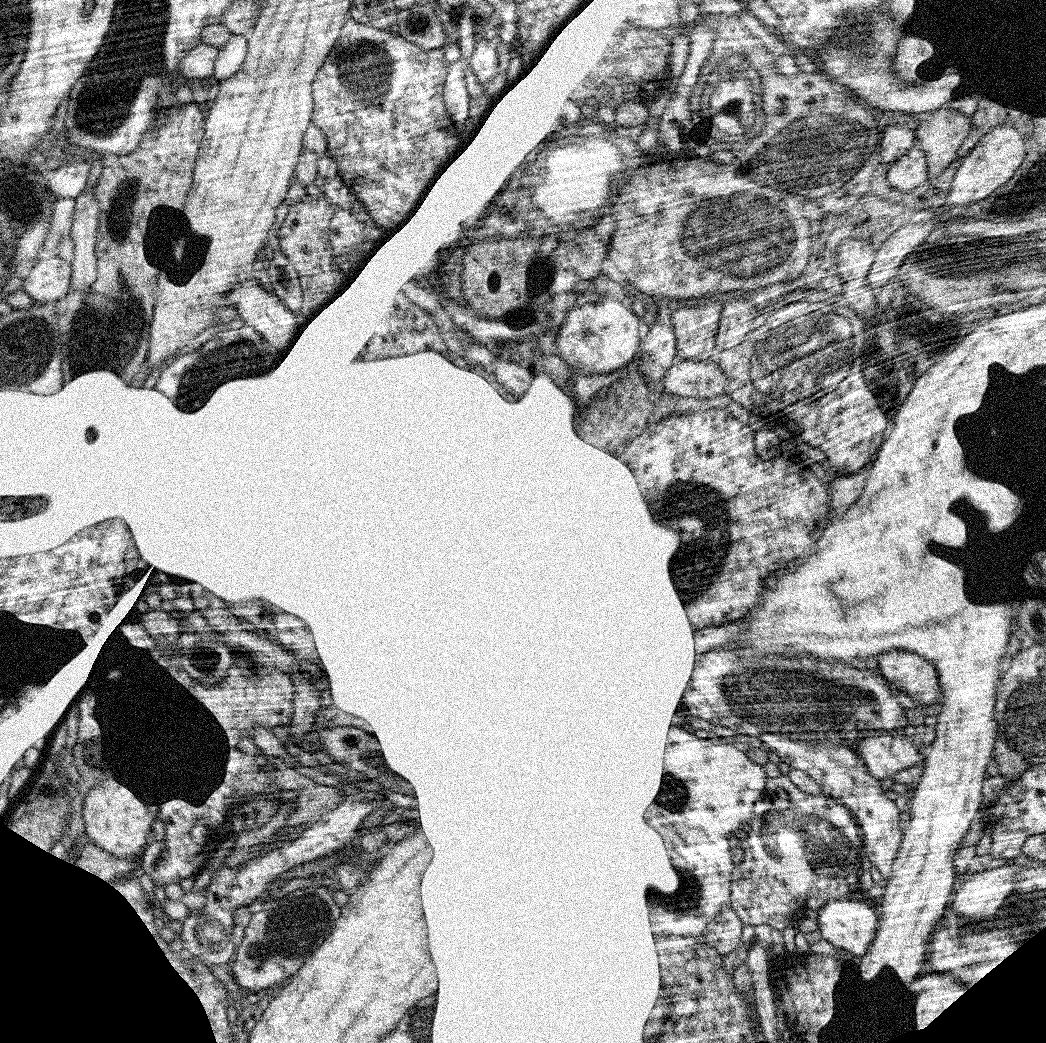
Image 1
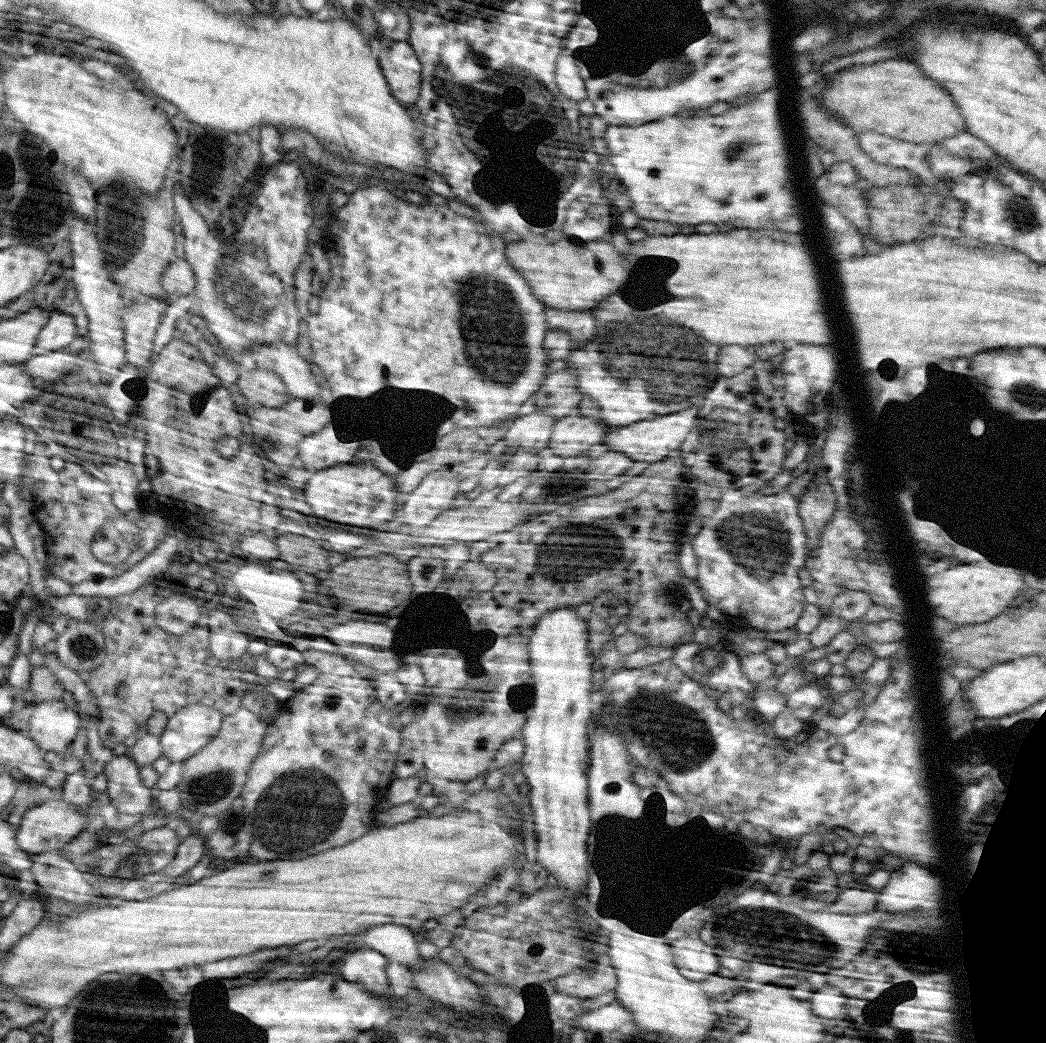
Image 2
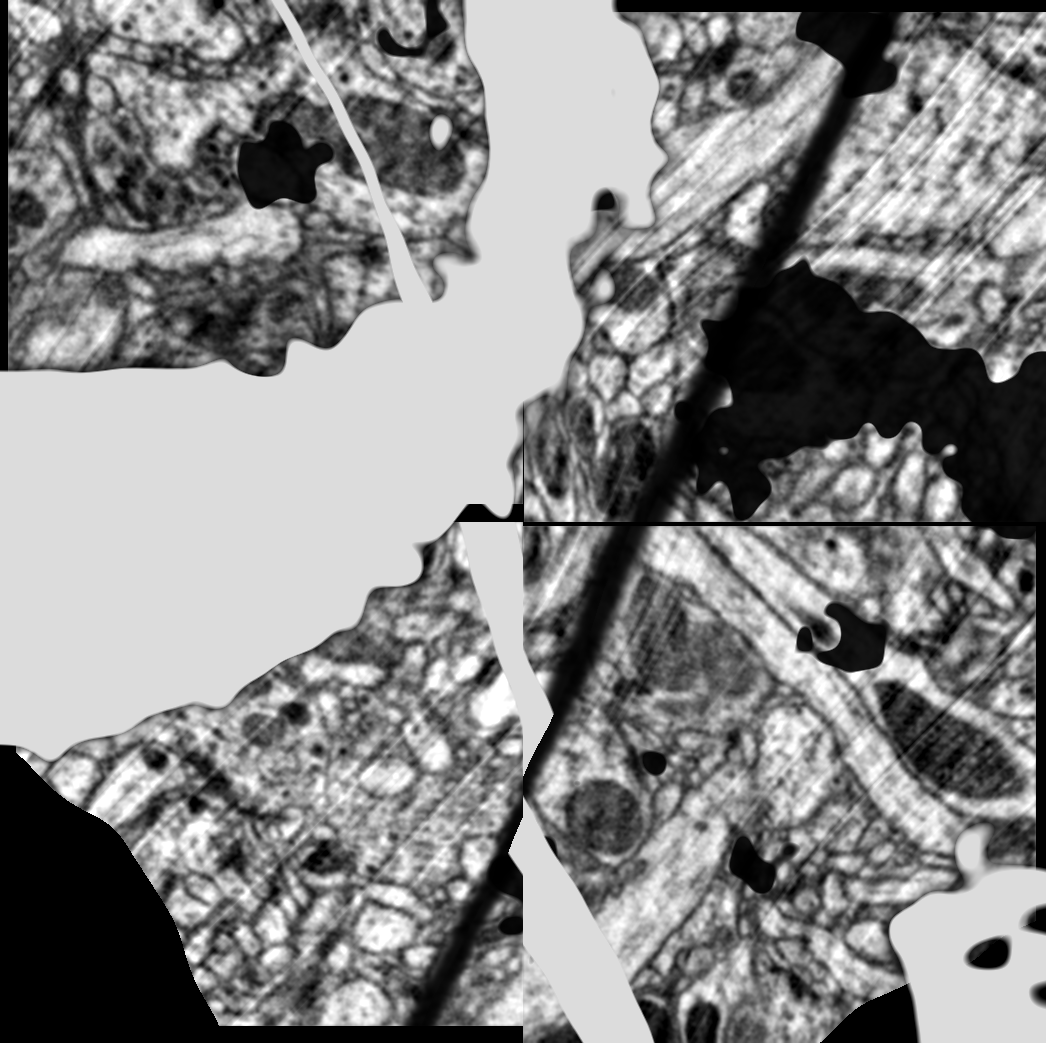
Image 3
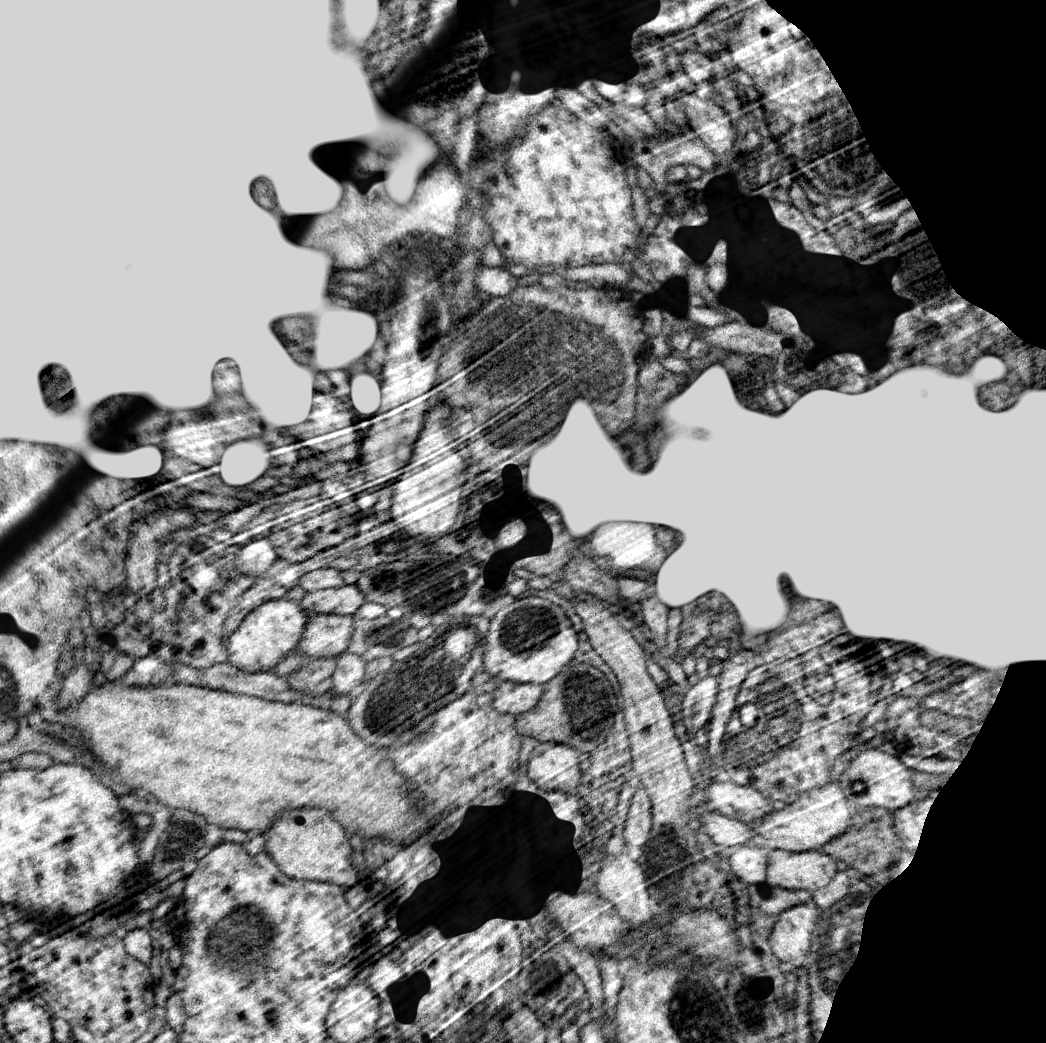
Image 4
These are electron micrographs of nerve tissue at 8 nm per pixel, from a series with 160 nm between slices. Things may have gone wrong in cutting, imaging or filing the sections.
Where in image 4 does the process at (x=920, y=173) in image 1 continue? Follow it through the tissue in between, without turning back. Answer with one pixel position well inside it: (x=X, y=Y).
(x=747, y=863)

